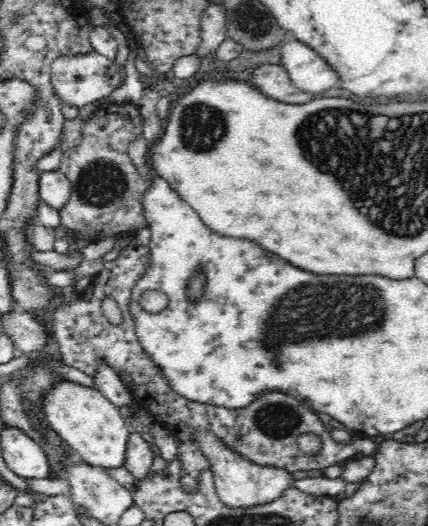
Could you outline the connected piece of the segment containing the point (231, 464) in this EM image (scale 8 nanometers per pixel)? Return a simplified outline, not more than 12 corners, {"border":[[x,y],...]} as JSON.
{"border":[[211,431],[198,446],[230,509],[273,503],[296,488],[292,473],[257,465]]}

